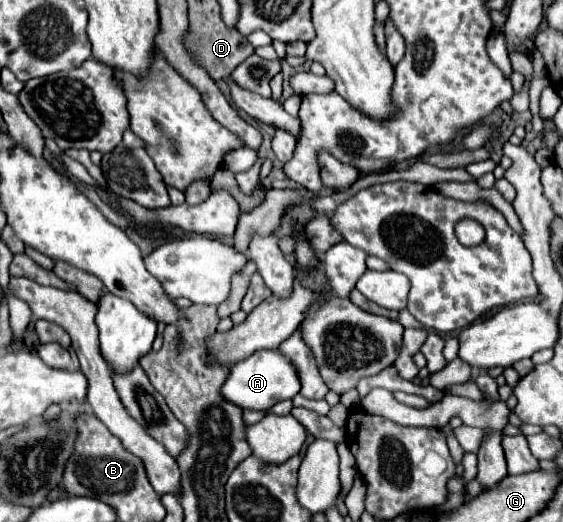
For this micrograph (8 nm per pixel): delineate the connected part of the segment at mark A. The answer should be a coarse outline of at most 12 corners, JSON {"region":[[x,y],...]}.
{"region":[[279,350],[237,362],[225,400],[269,410],[301,390],[297,368]]}

